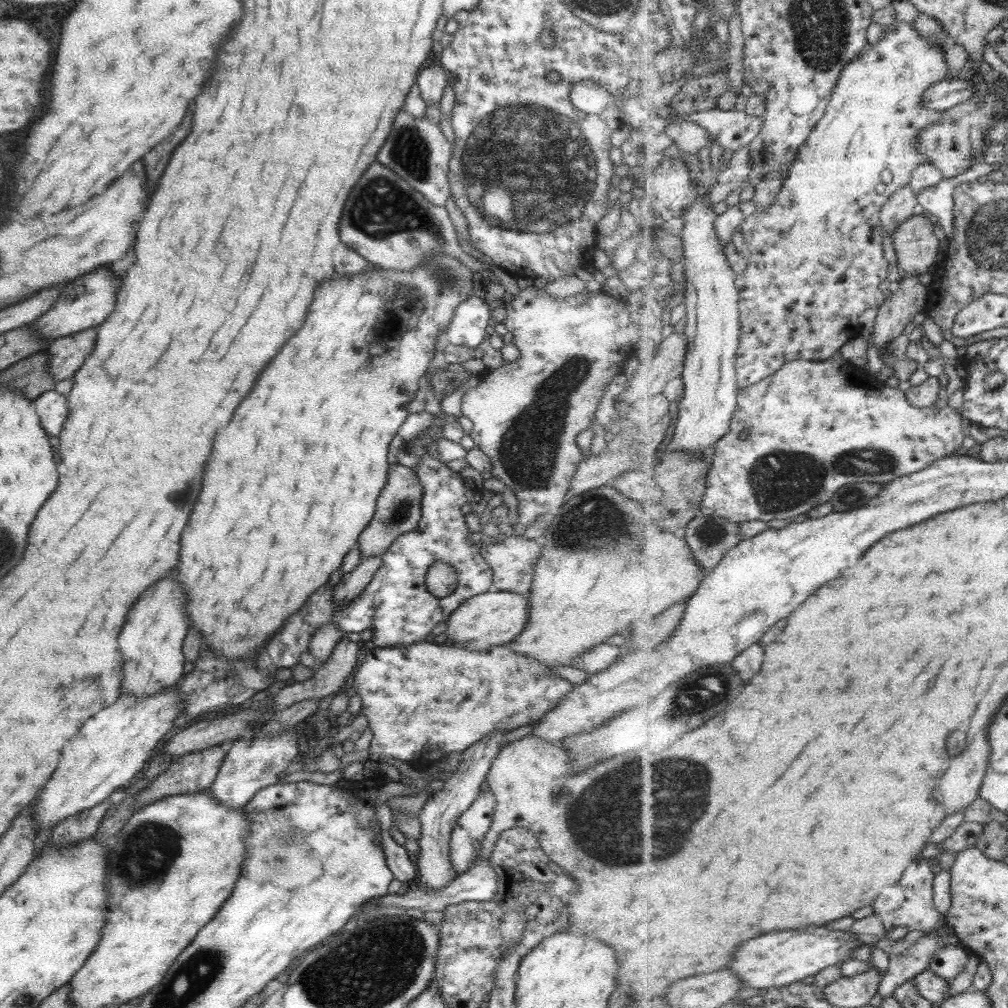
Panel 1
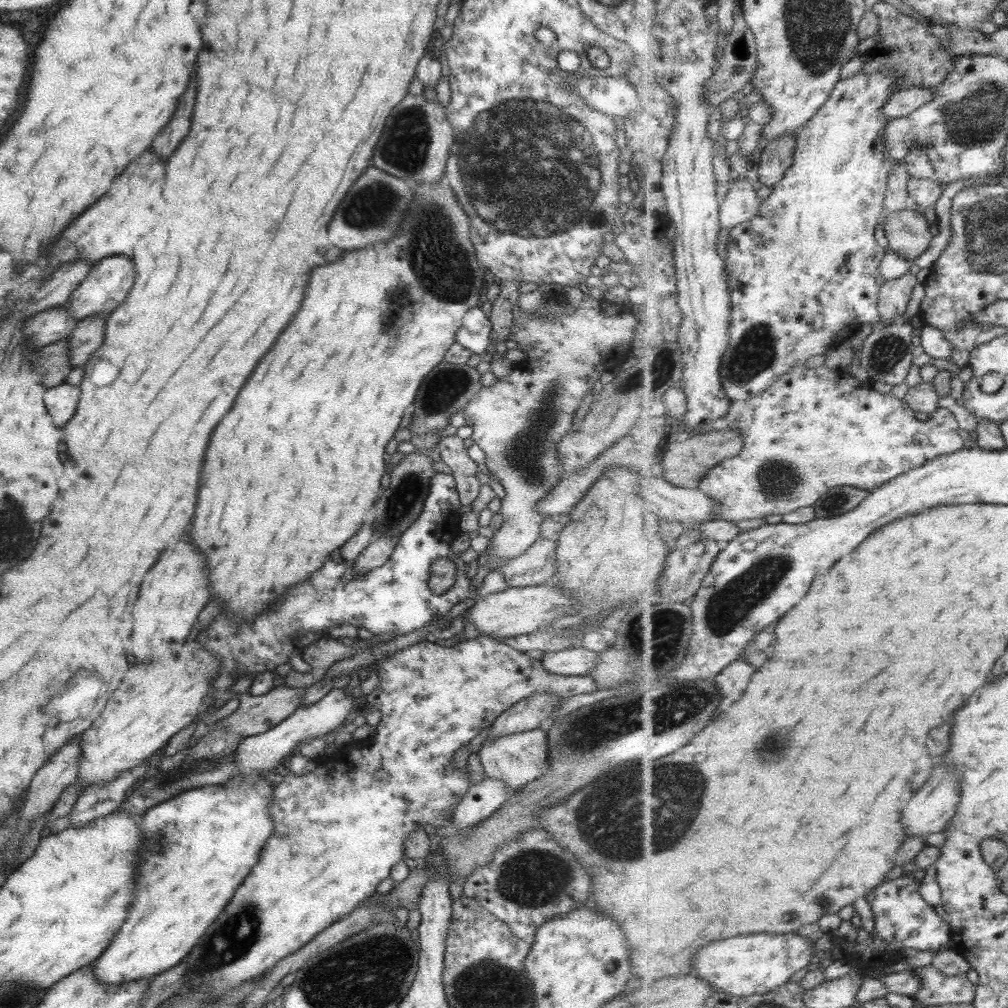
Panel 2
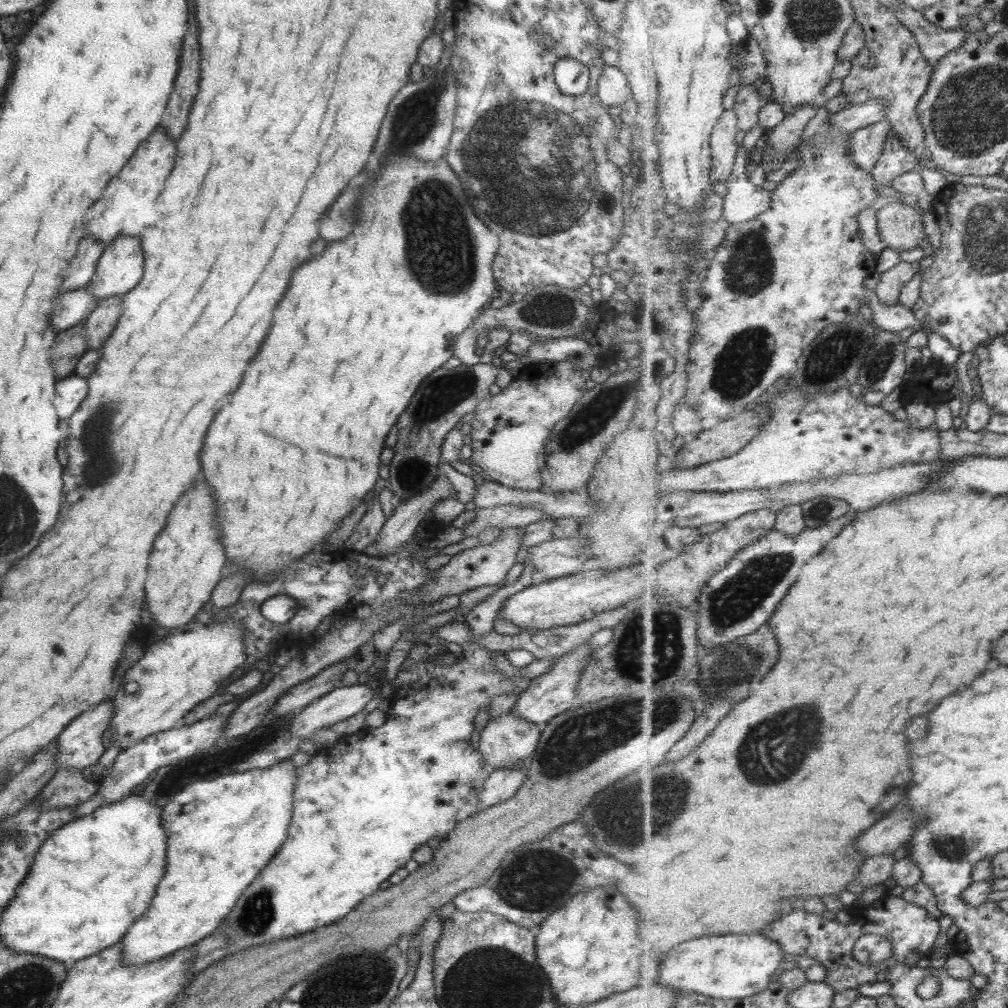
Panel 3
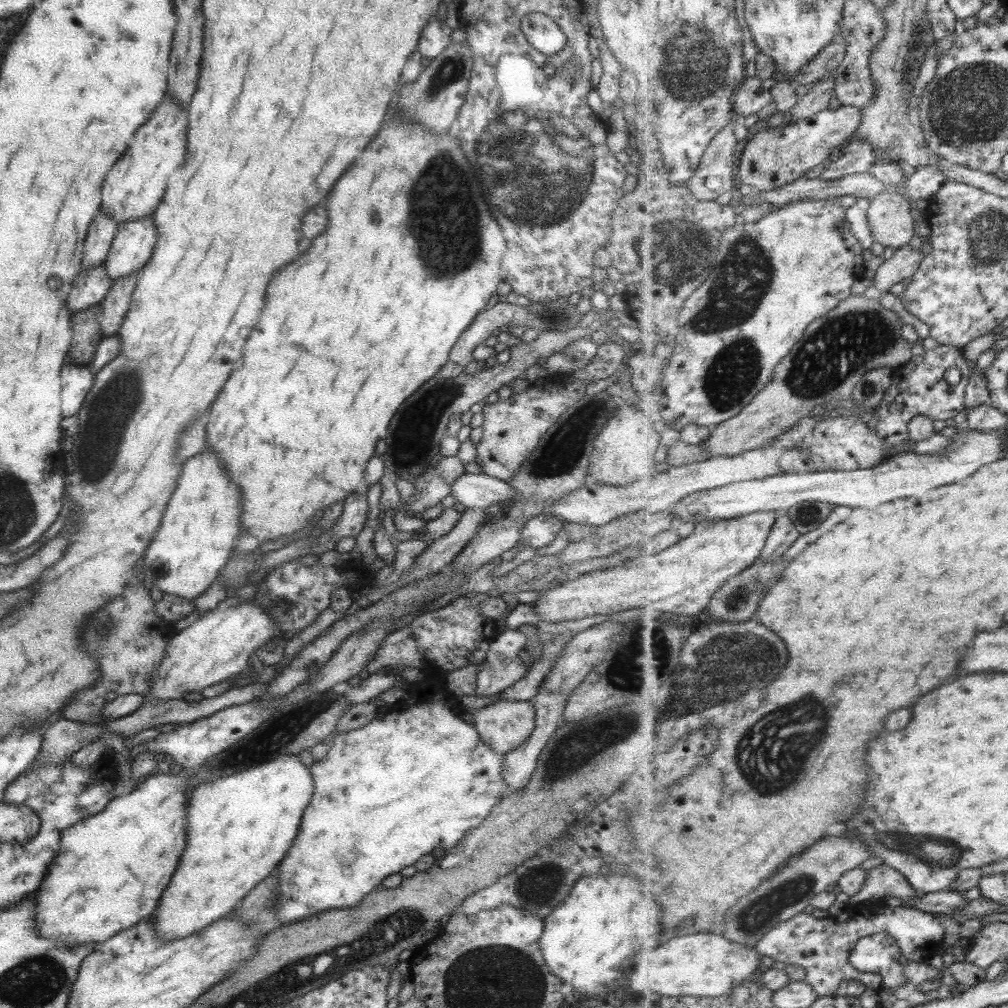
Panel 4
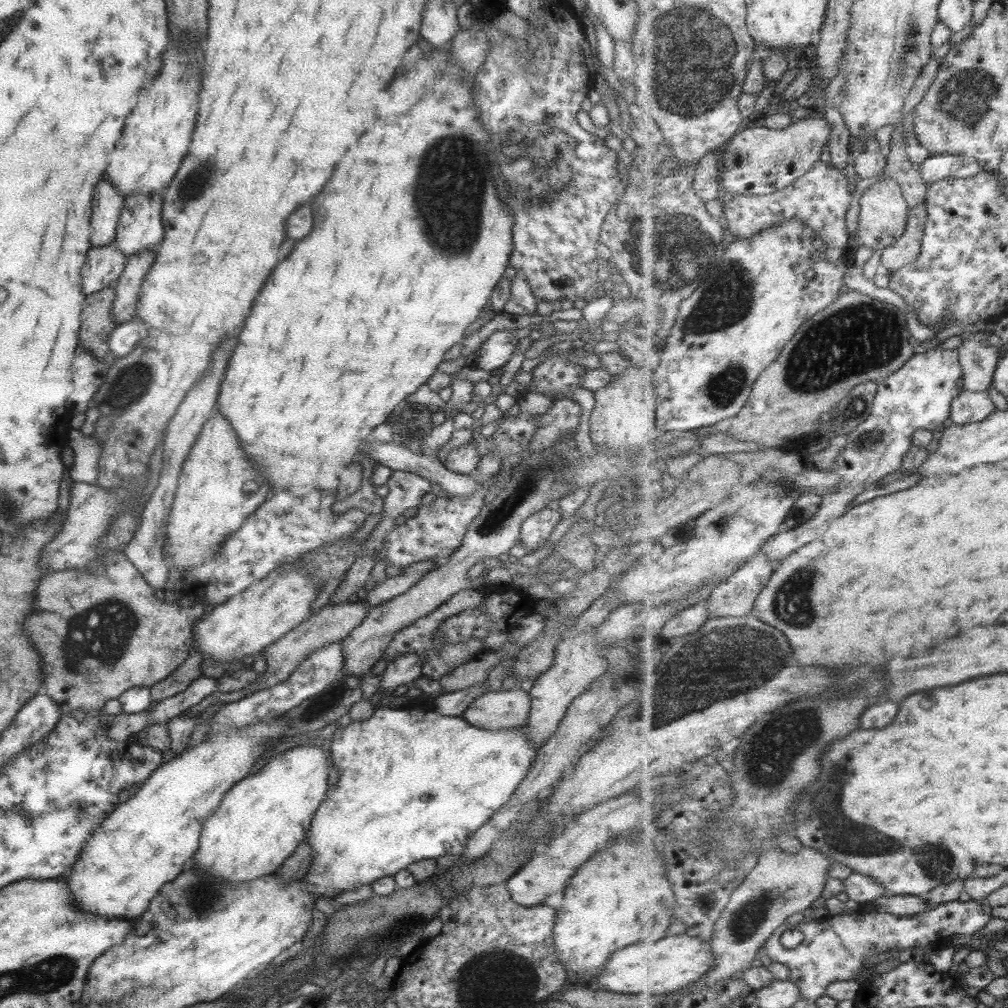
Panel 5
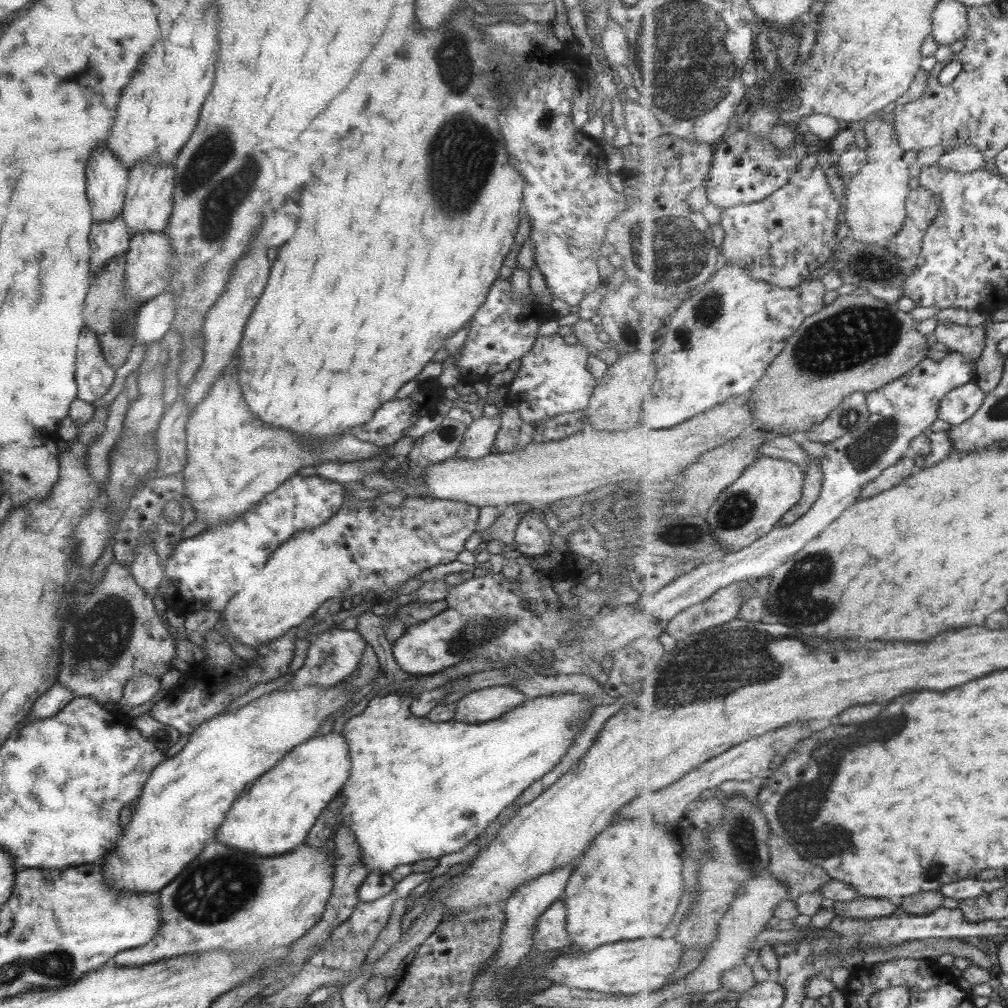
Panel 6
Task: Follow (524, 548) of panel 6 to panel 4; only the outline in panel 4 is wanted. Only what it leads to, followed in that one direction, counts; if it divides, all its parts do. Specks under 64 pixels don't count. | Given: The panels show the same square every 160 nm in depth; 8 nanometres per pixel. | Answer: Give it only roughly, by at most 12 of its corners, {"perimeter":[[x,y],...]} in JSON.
{"perimeter":[[549,513],[529,519],[513,549],[547,546],[563,526]]}

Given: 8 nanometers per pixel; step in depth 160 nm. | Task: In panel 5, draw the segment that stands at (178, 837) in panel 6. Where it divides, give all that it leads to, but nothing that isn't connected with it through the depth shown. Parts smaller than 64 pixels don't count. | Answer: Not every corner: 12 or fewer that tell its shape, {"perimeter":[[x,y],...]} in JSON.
{"perimeter":[[284,713],[161,763],[65,874],[91,916],[140,916],[195,855]]}

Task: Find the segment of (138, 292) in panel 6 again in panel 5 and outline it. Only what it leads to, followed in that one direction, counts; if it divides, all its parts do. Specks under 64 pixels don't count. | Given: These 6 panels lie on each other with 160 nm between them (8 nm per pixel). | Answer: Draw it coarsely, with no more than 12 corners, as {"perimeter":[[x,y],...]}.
{"perimeter":[[155,248],[126,258],[113,282],[109,312],[116,326],[134,317]]}

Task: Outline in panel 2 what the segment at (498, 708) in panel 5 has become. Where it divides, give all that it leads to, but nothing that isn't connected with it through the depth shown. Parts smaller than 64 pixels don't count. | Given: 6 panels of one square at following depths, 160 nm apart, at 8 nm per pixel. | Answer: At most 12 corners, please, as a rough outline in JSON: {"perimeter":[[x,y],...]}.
{"perimeter":[[545,730],[501,735],[477,753],[509,794],[547,770]]}

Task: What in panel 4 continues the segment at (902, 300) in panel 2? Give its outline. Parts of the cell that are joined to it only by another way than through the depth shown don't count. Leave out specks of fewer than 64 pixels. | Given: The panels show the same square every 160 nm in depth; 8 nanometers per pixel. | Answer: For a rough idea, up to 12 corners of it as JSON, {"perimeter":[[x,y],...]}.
{"perimeter":[[927,247],[895,249],[876,270],[873,285],[884,293],[908,282]]}

